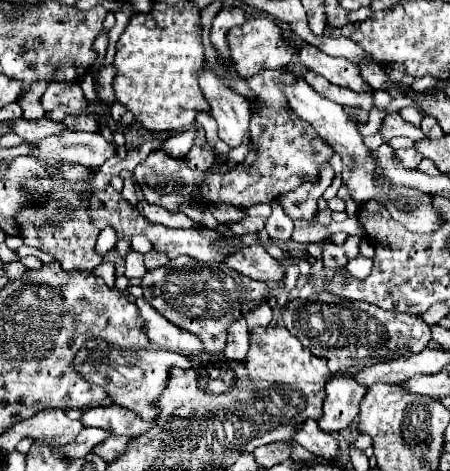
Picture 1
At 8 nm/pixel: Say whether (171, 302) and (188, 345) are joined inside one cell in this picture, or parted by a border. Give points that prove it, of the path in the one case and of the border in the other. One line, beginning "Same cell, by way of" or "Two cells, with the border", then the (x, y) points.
Two cells, with the border (143, 297), (170, 323), (197, 335), (197, 338), (200, 338), (204, 344), (205, 352)

